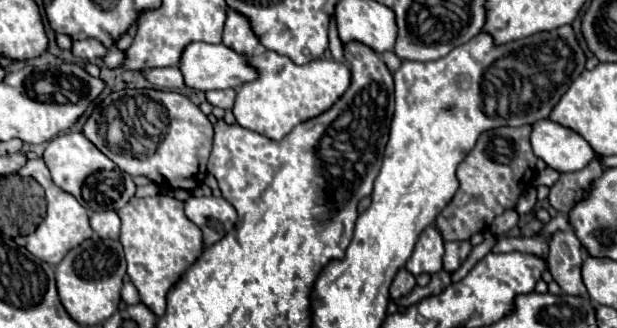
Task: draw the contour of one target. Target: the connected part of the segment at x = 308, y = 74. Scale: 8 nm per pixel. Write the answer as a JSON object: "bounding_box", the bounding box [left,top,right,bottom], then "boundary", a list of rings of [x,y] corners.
{"bounding_box":[231,51,351,139],"boundary":[[[265,51],[261,55],[247,57],[247,63],[259,71],[259,77],[255,81],[243,83],[237,89],[231,111],[241,127],[257,131],[269,139],[283,139],[295,127],[295,123],[327,111],[327,107],[331,107],[331,103],[335,103],[335,99],[347,91],[347,83],[351,83],[349,67],[345,63],[327,59],[295,65],[291,59],[275,51]]]}

